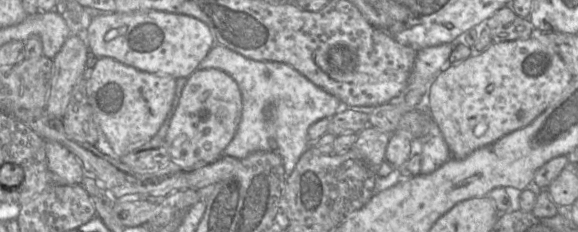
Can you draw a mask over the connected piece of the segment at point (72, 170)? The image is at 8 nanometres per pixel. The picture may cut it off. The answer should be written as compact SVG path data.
M46 141L47 166L54 175L54 183L78 185L84 178L79 160L67 148L55 141Z

